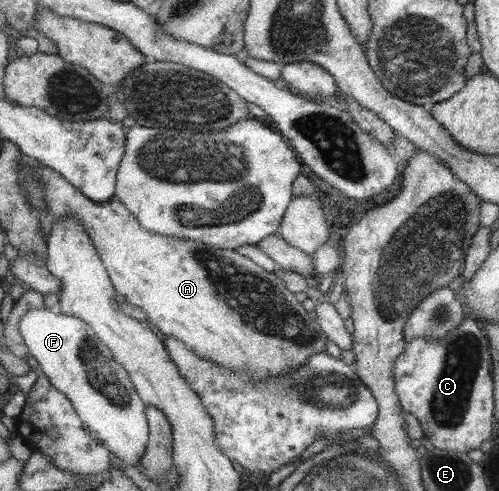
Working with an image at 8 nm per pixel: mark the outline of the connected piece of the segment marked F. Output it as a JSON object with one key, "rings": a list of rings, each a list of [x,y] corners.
{"rings":[[[37,308],[26,310],[20,318],[19,331],[28,347],[28,356],[32,365],[39,368],[49,379],[57,391],[60,391],[73,405],[78,418],[85,423],[86,428],[96,434],[96,440],[109,450],[110,457],[118,457],[128,465],[140,466],[142,454],[148,442],[148,424],[145,418],[146,405],[141,401],[136,388],[133,387],[125,367],[113,358],[113,353],[94,334],[93,327],[76,317],[62,314],[57,309]]]}

